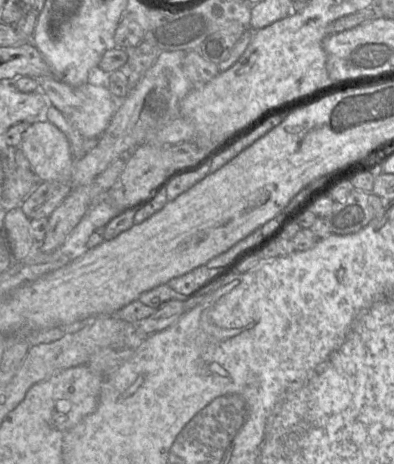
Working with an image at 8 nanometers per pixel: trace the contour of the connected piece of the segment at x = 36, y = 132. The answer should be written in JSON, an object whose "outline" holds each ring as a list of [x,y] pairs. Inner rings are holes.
{"outline":[[[51,122],[31,124],[19,148],[42,182],[71,178],[76,160],[66,135]]]}

